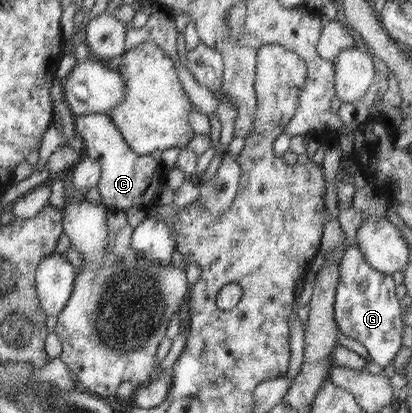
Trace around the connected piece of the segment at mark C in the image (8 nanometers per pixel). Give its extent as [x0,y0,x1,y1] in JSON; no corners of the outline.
[73,114,161,211]

